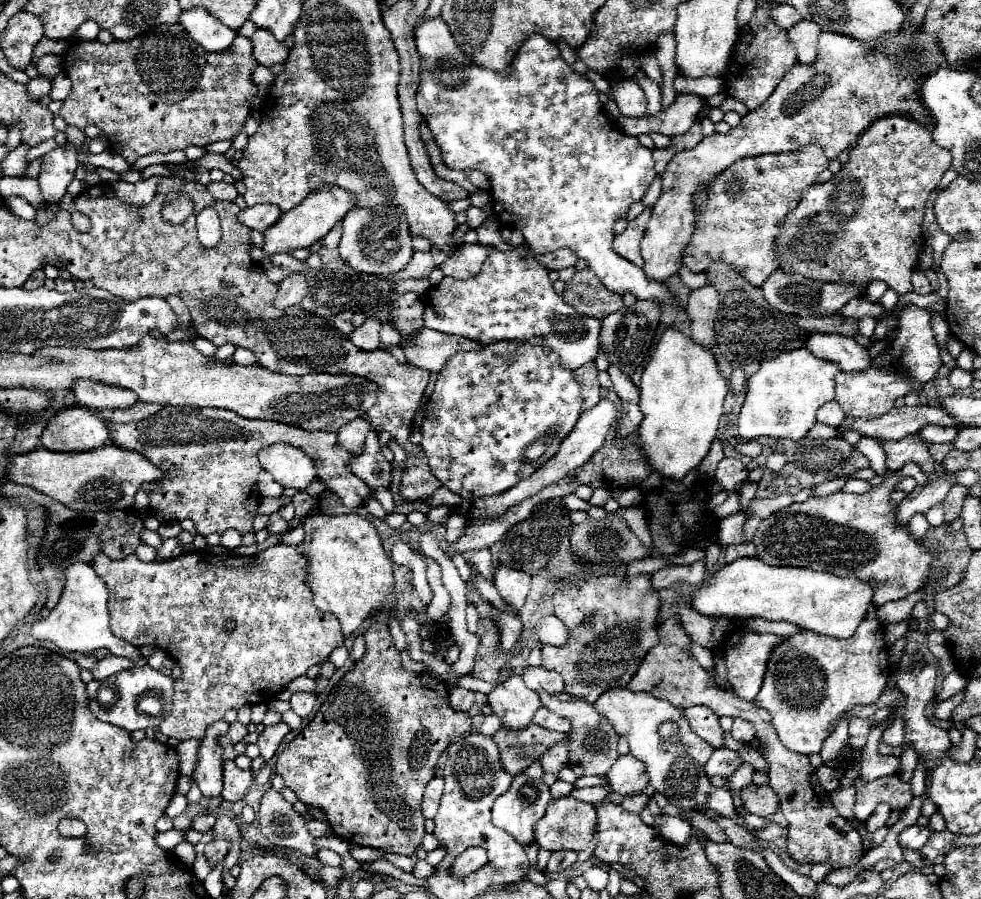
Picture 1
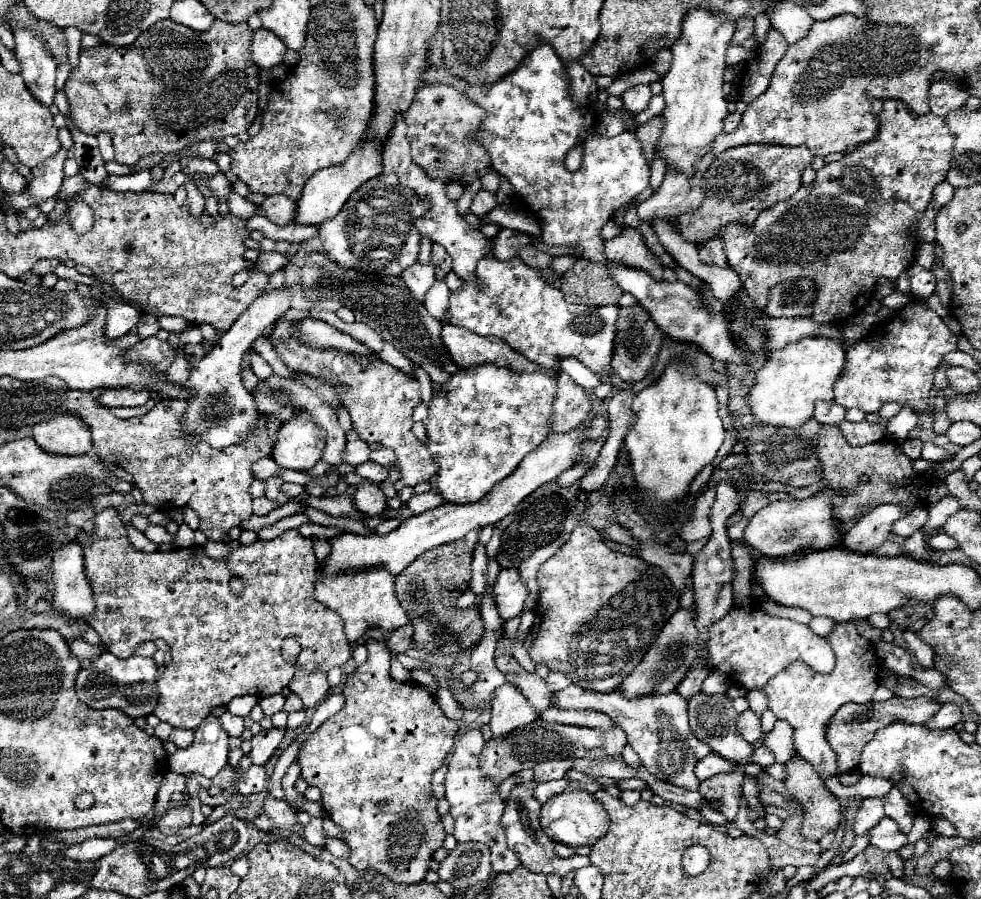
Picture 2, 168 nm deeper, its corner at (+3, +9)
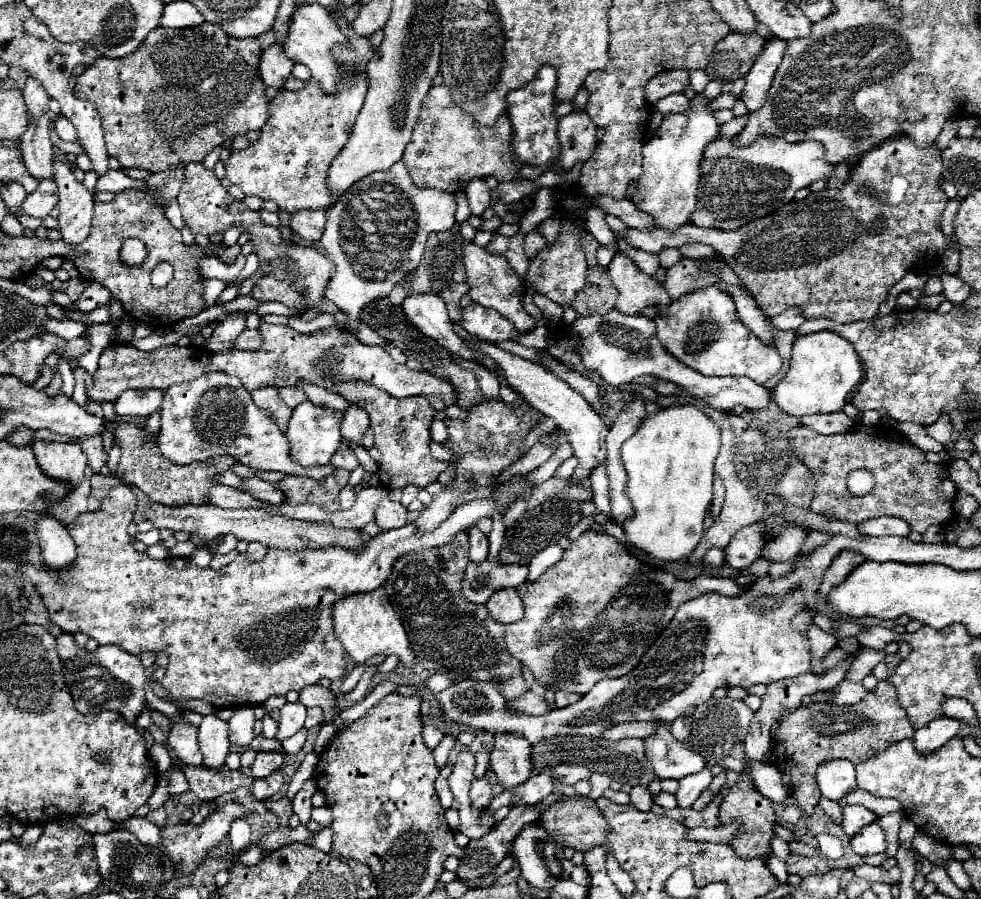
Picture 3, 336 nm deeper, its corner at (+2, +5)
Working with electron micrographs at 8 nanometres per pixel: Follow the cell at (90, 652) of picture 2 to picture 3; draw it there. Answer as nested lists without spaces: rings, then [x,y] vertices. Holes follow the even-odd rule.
[[[60,634],[60,636],[56,638],[56,652],[58,652],[58,656],[60,656],[62,660],[74,658],[74,656],[78,654],[78,646],[74,644],[74,636],[70,636],[70,634]]]

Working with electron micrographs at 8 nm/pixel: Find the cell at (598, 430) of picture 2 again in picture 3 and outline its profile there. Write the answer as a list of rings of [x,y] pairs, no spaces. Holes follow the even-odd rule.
[[[470,342],[470,346],[486,356],[490,356],[494,362],[496,362],[496,368],[498,372],[508,380],[508,384],[520,392],[524,396],[524,400],[536,408],[538,412],[542,412],[544,416],[550,416],[554,418],[556,426],[560,426],[570,442],[572,442],[572,448],[574,448],[574,456],[578,456],[578,468],[574,470],[574,478],[576,480],[586,480],[590,476],[590,472],[606,460],[606,434],[608,434],[608,426],[604,424],[604,420],[592,410],[592,406],[578,394],[574,392],[566,382],[562,382],[560,378],[556,378],[552,372],[548,372],[546,368],[542,368],[540,364],[536,362],[530,362],[530,360],[524,360],[520,356],[514,356],[494,344],[474,344]]]

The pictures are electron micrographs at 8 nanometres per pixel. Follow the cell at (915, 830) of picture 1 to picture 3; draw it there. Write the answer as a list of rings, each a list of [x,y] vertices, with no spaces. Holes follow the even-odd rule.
[[[872,822],[870,826],[864,826],[862,830],[858,830],[858,834],[854,834],[854,838],[850,838],[850,844],[856,854],[872,856],[886,850],[886,834],[878,826],[878,822]]]

